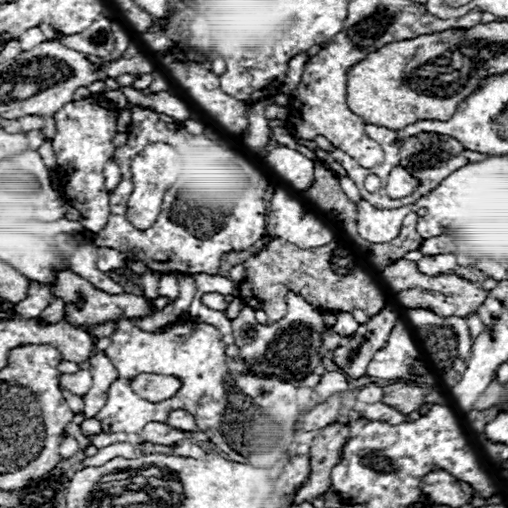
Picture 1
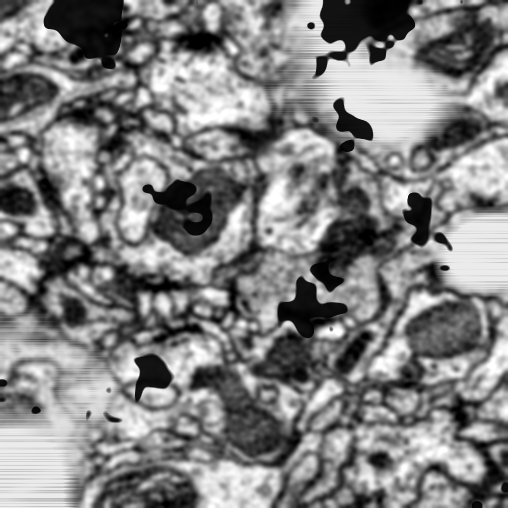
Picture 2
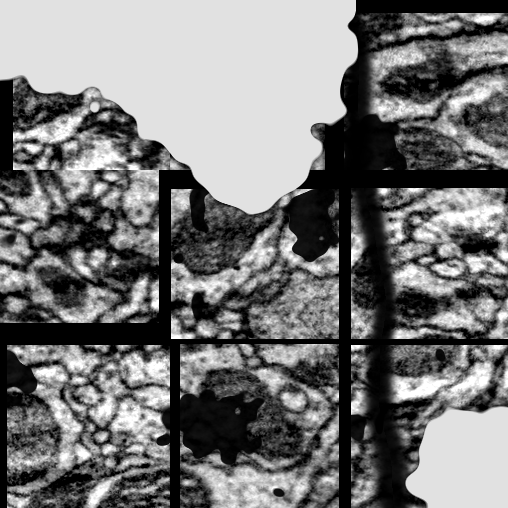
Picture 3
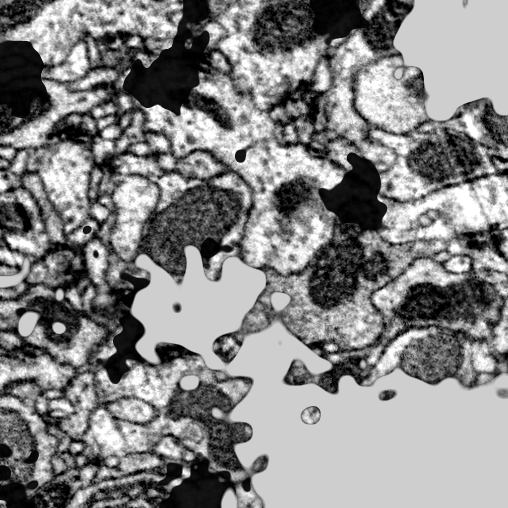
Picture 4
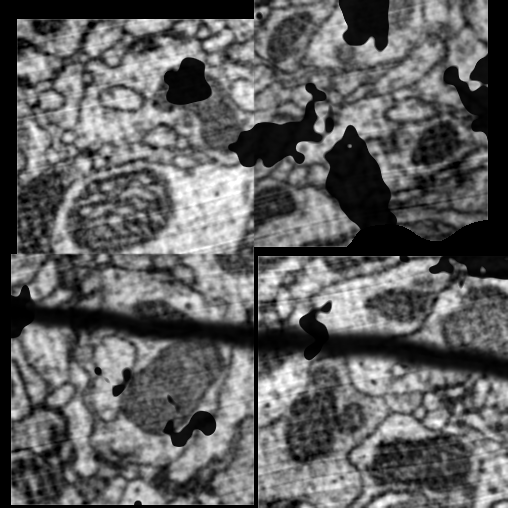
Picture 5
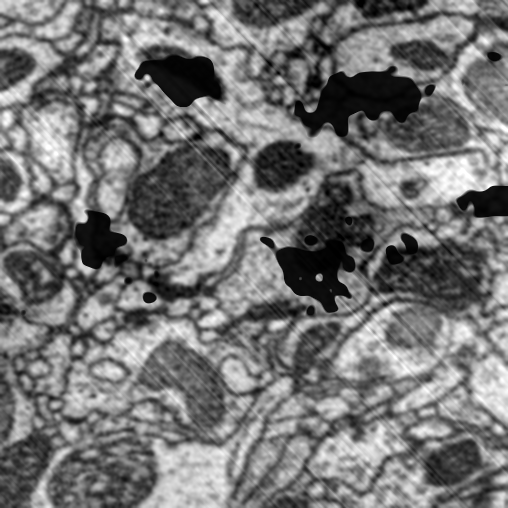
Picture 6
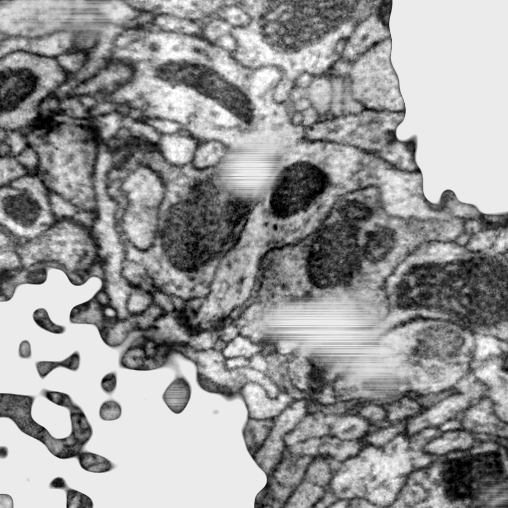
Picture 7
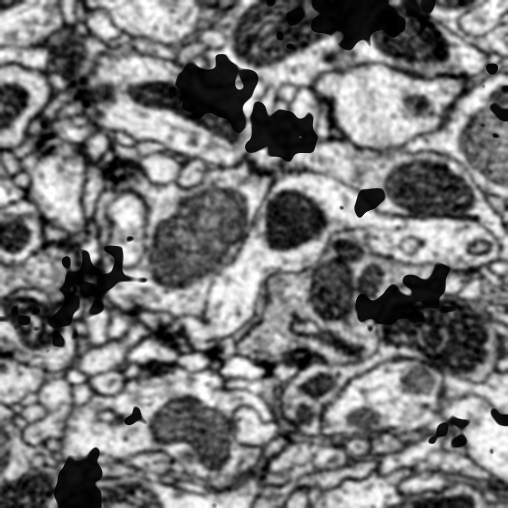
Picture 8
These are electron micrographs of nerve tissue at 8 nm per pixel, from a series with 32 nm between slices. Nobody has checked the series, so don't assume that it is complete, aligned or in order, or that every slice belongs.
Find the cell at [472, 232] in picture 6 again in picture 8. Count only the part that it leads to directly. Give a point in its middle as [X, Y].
[473, 291]

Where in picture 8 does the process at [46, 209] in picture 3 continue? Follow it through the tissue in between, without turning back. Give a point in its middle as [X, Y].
[14, 237]

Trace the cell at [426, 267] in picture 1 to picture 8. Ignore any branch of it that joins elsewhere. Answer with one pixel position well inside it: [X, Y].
[456, 283]

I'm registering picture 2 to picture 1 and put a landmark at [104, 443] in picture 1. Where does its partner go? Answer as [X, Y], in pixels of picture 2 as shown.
[111, 452]

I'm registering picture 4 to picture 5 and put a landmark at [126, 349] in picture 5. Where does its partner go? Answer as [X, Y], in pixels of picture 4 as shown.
[147, 189]

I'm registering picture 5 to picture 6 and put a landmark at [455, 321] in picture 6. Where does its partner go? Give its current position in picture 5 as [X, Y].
[425, 0]

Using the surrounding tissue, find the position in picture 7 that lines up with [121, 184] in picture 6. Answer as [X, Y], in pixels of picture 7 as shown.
[151, 213]

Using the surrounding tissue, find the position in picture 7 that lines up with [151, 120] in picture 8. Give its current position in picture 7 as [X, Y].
[172, 99]

